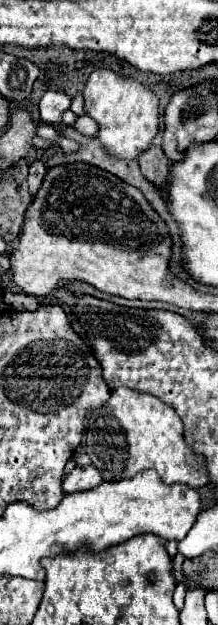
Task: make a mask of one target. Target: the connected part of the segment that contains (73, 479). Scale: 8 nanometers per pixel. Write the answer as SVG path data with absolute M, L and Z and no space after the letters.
M83 465L83 467L75 467L73 471L69 471L63 477L63 493L75 493L75 491L85 491L85 489L93 489L101 483L101 475L93 465Z

